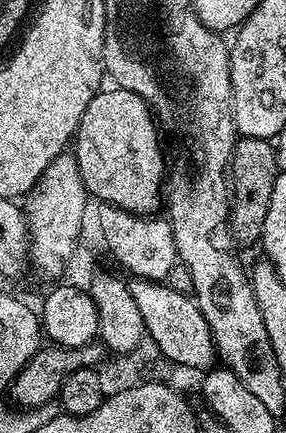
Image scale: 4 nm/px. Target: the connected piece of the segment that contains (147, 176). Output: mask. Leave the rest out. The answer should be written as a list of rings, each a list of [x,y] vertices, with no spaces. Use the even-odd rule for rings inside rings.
[[[116,86],[98,92],[91,102],[87,102],[87,110],[83,110],[75,137],[75,155],[86,193],[90,197],[98,196],[98,201],[115,204],[128,212],[156,213],[163,204],[163,185],[167,175],[167,156],[161,153],[161,140],[163,136],[153,112],[145,100],[139,98],[139,94]]]

